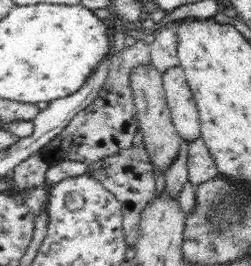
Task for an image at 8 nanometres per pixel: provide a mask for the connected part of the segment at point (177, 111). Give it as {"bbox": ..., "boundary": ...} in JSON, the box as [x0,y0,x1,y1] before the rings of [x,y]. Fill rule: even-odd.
{"bbox":[162,66,200,143],"boundary":[[[172,66],[162,73],[162,78],[167,105],[179,136],[190,143],[200,139],[199,113],[183,68]]]}

